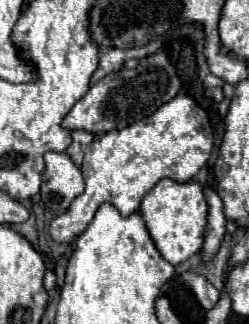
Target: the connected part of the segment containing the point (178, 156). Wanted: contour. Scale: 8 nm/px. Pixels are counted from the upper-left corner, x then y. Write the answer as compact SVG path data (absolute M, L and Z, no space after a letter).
M177 95L143 121L131 123L119 131L113 129L99 135L93 145L87 147L81 165L85 191L71 203L67 213L51 221L49 233L53 241L73 241L79 233L85 231L97 207L105 201L111 201L119 209L119 213L127 217L139 209L143 197L157 185L159 179L173 177L181 183L191 181L197 171L209 161L213 151L213 143L205 143L207 123L207 111L201 109L191 95Z

